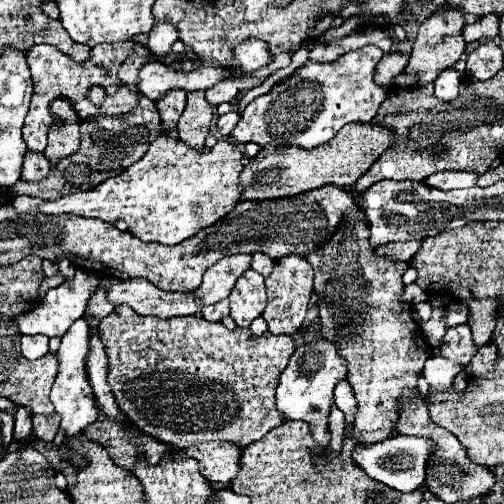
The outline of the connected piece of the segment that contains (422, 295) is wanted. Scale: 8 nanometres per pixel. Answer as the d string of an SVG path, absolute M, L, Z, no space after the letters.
M409 284L409 286L403 286L403 294L399 296L403 302L409 302L409 304L419 304L419 302L425 302L429 296L423 288L419 288L417 284Z

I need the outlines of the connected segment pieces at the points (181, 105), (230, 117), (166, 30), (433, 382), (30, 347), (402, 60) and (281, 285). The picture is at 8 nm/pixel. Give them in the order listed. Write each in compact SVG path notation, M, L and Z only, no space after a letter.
M169 90L169 94L165 94L161 100L157 100L157 110L161 114L161 132L163 134L175 134L177 130L177 122L185 110L185 98L187 92L185 90Z
M231 110L231 112L223 114L223 116L219 116L219 120L217 120L217 128L219 128L221 134L229 136L229 132L235 128L237 122L239 122L239 112L237 112L237 110Z
M165 20L165 22L155 22L155 24L153 24L153 30L149 32L149 42L147 42L147 46L149 46L149 50L151 50L155 56L163 58L163 56L171 54L171 46L173 46L175 40L179 40L179 32L177 32L177 28L173 26L173 22L169 22L169 20Z
M431 356L425 362L423 368L423 376L429 382L429 386L439 388L439 390L447 390L453 384L453 378L463 370L463 366L459 362L447 360L443 356Z
M21 336L21 352L27 360L37 360L49 354L49 338L37 336Z
M393 50L393 52L385 54L385 56L381 58L381 62L377 64L375 82L377 82L379 86L389 86L389 84L393 82L393 78L395 78L399 72L405 70L407 62L409 62L409 54L405 54L405 52Z
M297 254L279 258L273 266L273 272L265 278L267 306L263 312L265 322L269 324L269 332L273 334L295 334L305 320L305 312L309 306L309 298L313 292L313 268L311 264Z

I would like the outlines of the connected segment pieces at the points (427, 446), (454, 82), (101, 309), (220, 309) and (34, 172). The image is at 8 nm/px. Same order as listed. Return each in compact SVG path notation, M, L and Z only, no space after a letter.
M395 434L383 442L377 444L365 444L357 442L353 446L353 462L367 472L369 478L373 478L379 484L385 484L399 492L413 492L417 490L425 480L425 464L429 460L429 454L433 450L433 442L425 438L409 438Z
M455 68L443 70L434 81L434 94L443 102L451 102L459 94L459 82L463 72L457 72Z
M97 290L93 294L93 298L89 298L89 304L87 304L87 312L97 318L97 320L103 320L107 314L113 312L113 304L107 300L107 292L105 290Z
M221 300L219 304L213 304L203 310L203 318L209 322L221 322L225 316L229 316L229 300Z
M29 150L29 152L25 154L23 176L21 176L21 180L39 182L39 180L43 180L43 178L49 174L49 168L51 168L51 162L45 158L45 154L31 152L31 150Z

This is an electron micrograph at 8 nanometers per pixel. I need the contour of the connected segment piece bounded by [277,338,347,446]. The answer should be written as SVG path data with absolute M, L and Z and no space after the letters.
M319 338L315 342L303 344L295 350L293 358L289 360L289 366L281 374L277 386L277 408L285 416L307 416L313 430L313 438L317 438L319 444L327 446L327 442L331 440L329 412L333 406L333 388L337 382L345 378L347 378L347 360L337 352L335 342Z

